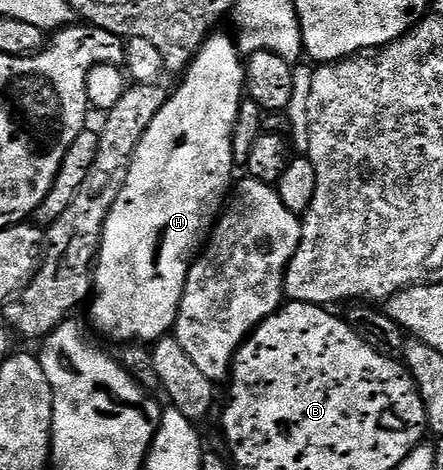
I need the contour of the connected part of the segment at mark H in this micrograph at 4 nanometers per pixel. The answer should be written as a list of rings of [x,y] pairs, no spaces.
[[[215,32],[206,38],[206,42],[195,53],[193,61],[185,70],[184,76],[186,78],[183,79],[182,86],[175,93],[171,92],[169,94],[164,107],[156,115],[156,119],[152,119],[152,123],[148,123],[148,131],[144,131],[144,135],[134,152],[126,185],[120,191],[120,195],[116,195],[116,203],[112,203],[112,209],[108,211],[108,219],[102,228],[102,245],[98,249],[96,264],[92,270],[92,300],[89,302],[89,305],[91,304],[90,321],[104,336],[111,337],[114,341],[122,341],[121,343],[153,343],[159,341],[161,337],[167,336],[173,330],[178,318],[178,308],[182,302],[190,266],[196,254],[203,248],[204,238],[214,222],[218,220],[224,208],[224,202],[231,192],[232,180],[230,181],[230,176],[236,172],[236,166],[232,159],[232,135],[234,134],[238,107],[244,100],[246,71],[243,54],[238,52],[235,38],[233,36],[225,37],[224,34],[217,33]]]

